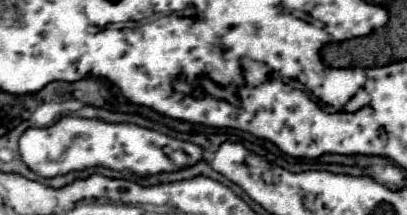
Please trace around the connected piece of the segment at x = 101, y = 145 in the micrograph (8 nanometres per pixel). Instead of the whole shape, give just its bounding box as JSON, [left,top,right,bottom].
[19,117,201,177]

